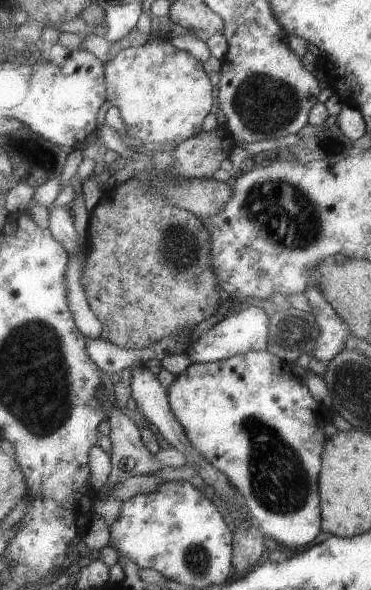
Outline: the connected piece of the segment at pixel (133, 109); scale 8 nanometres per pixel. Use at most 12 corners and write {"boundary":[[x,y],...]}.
{"boundary":[[171,40],[106,57],[127,136],[177,145],[215,107],[206,64]]}

